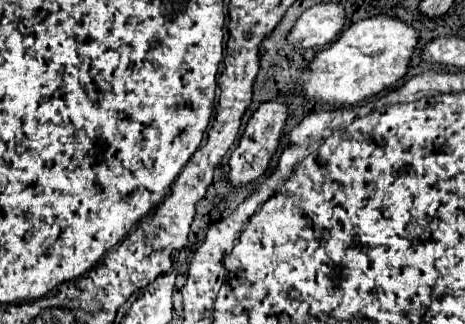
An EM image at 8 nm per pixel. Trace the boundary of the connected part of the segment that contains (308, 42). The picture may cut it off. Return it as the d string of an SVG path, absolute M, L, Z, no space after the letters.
M323 2L305 10L295 26L291 28L287 40L301 48L315 48L331 44L345 28L347 14L343 4Z

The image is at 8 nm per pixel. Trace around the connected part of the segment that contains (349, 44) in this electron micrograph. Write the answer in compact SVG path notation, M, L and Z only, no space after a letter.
M385 14L359 20L359 22L351 24L327 50L319 52L311 60L309 72L305 72L301 78L303 94L311 100L337 104L337 106L349 106L349 104L357 104L365 98L371 98L383 90L389 90L395 82L399 82L407 74L409 64L411 64L411 56L415 54L417 44L419 44L419 32L417 32L417 28L413 28L405 20L391 18Z

